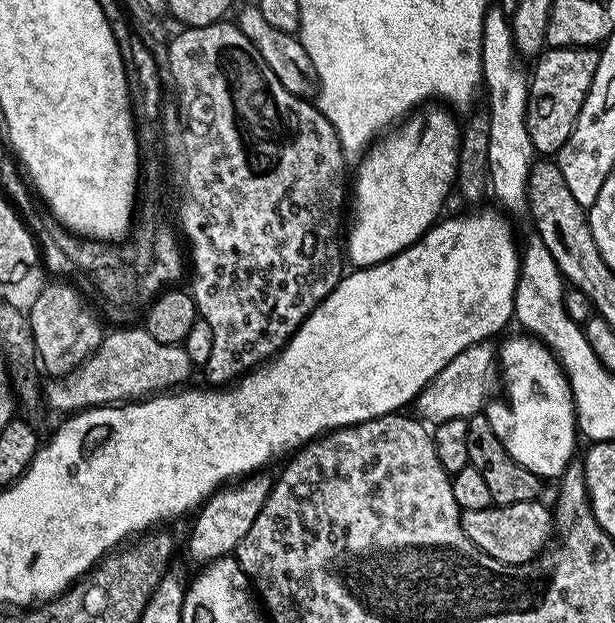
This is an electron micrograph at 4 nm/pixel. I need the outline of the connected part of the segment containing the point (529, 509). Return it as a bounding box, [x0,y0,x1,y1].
[461,500,553,564]

